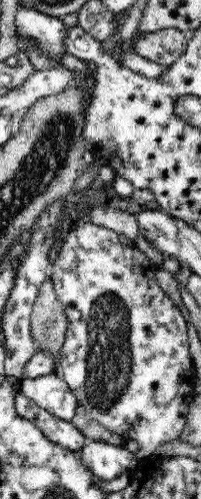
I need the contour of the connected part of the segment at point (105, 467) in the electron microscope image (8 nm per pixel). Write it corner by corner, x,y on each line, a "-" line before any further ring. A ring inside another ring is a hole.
87,441
78,452
77,458
87,465
95,480
108,481
136,465
137,455
125,445
113,446
106,442

